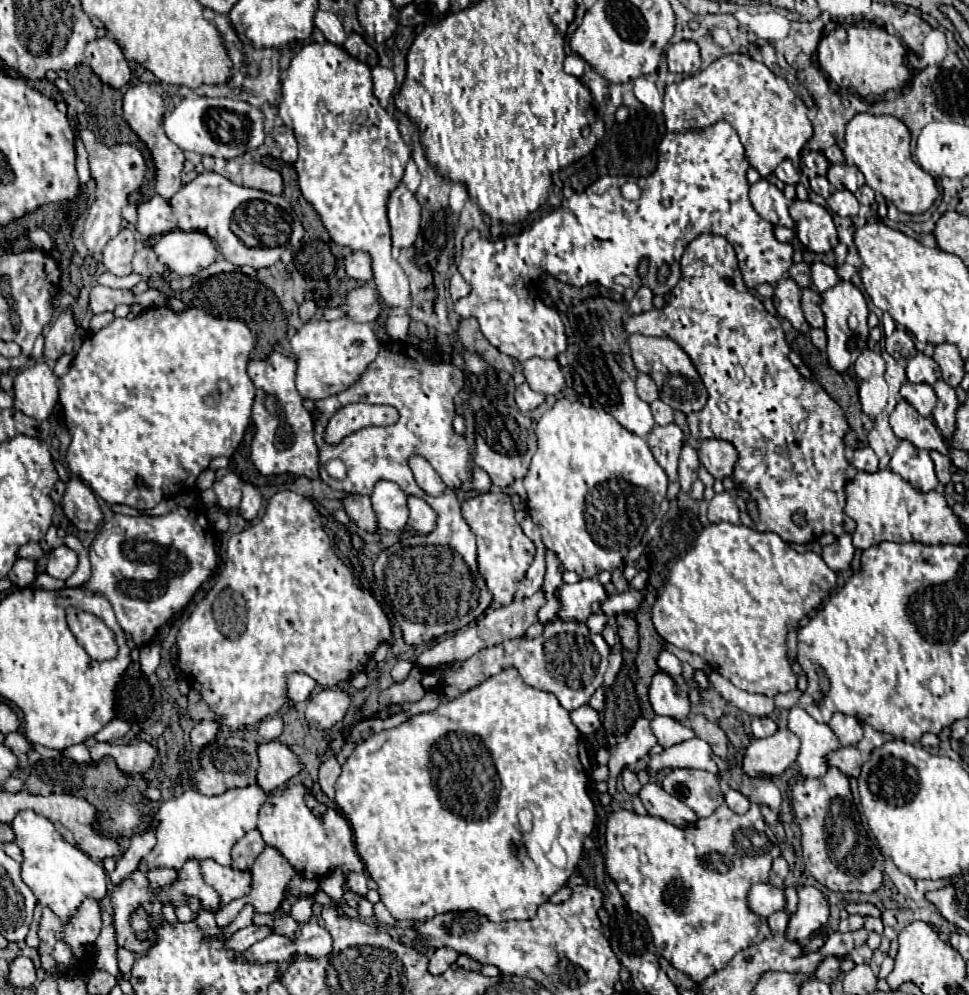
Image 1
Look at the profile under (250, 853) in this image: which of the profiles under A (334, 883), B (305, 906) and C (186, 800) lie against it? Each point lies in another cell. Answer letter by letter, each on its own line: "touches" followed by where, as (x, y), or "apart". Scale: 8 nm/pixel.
A: apart
B: apart
C: touches (237, 841)

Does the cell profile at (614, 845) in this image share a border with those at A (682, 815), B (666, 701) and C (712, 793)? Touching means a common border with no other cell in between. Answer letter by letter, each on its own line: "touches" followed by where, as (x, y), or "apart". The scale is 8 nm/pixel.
A: touches (670, 821)
B: apart
C: touches (712, 811)

